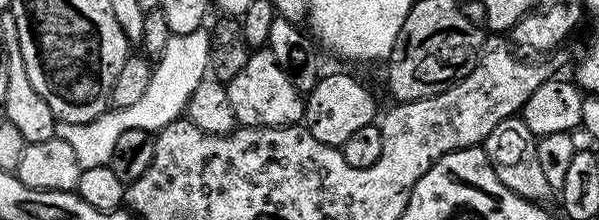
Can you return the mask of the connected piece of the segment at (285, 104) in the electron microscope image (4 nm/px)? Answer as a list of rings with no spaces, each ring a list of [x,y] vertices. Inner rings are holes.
[[[267,47],[249,52],[246,67],[227,81],[230,108],[234,110],[237,122],[250,127],[282,127],[299,125],[304,119],[305,94],[291,81],[290,73],[283,70]]]

